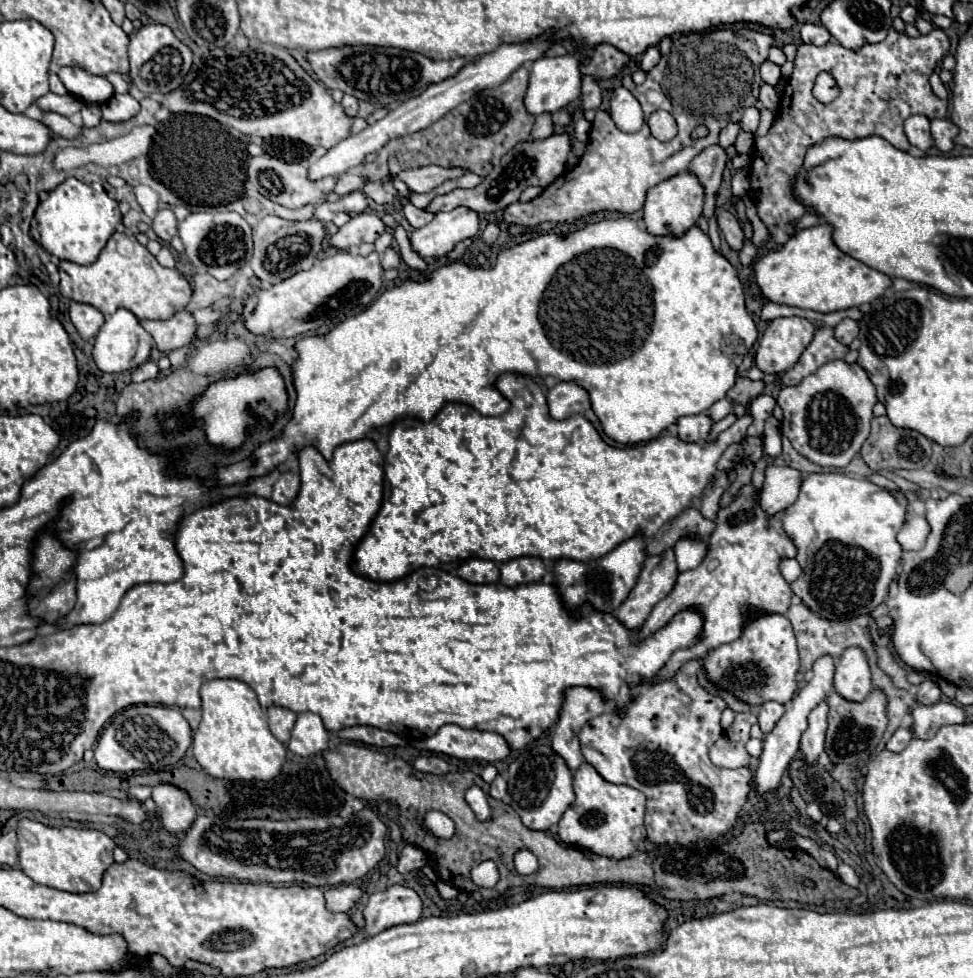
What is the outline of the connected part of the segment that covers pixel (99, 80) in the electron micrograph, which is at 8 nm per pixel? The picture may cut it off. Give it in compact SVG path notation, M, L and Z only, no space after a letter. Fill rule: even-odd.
M61 67L57 75L67 91L85 103L105 103L113 95L113 87L105 77L91 75L81 67Z

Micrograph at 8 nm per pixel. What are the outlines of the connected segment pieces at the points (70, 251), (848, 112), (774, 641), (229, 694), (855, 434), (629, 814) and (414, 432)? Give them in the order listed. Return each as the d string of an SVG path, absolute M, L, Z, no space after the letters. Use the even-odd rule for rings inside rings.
M67 177L59 187L49 191L45 201L39 203L35 219L39 223L41 245L47 253L77 265L91 265L97 261L101 249L121 223L121 213L117 201L103 189L99 191L75 177Z
M937 27L929 35L917 39L899 35L891 29L885 41L865 45L859 51L845 49L837 41L829 41L823 47L805 43L797 47L795 69L783 91L779 115L769 133L755 141L751 163L751 195L757 203L757 213L779 245L789 239L789 223L807 213L807 207L797 203L791 195L793 177L803 163L807 147L817 145L831 135L843 139L879 135L893 147L909 151L911 145L903 133L903 121L907 117L925 115L927 119L939 119L947 115L947 101L939 99L929 85L935 65L947 51L949 39ZM821 71L831 73L839 87L839 97L831 103L821 103L813 97L813 85Z
M755 615L751 617L737 641L709 651L705 659L705 669L711 681L719 687L733 691L739 699L749 705L759 705L765 701L789 703L797 691L797 669L799 655L793 635L793 627L783 615Z
M213 679L201 687L203 719L193 735L197 763L211 775L229 781L271 781L285 763L287 749L269 731L255 691L237 679Z
M831 361L805 377L799 385L783 387L777 403L783 409L781 431L803 457L823 467L847 467L849 461L859 453L863 441L869 437L869 423L873 419L873 405L877 403L877 397L873 383L857 363L847 365L845 361Z
M583 763L573 777L575 803L563 813L557 823L557 835L565 845L575 845L577 849L623 859L637 851L639 839L645 839L643 815L645 815L645 797L641 791L627 785L613 785L605 781L589 763Z
M505 373L496 380L495 386L502 395L505 395L505 399L511 403L511 407L499 417L483 417L475 409L465 409L463 405L455 405L455 407L443 407L429 423L425 423L421 419L413 419L413 417L403 417L395 423L393 431L389 433L389 451L385 455L385 495L383 495L381 511L373 519L373 523L371 523L369 531L365 533L365 537L353 549L351 569L357 575L367 577L371 581L379 581L379 583L393 583L397 579L407 577L409 573L413 573L419 567L441 567L443 563L457 565L463 559L471 559L471 557L489 559L489 561L495 561L495 563L497 561L503 563L503 561L523 557L523 555L531 555L531 557L539 557L539 559L551 559L551 561L559 559L559 557L569 557L569 559L577 559L577 561L603 557L605 553L609 553L613 547L627 541L635 533L643 533L643 535L651 537L667 521L675 519L681 511L691 507L691 503L695 499L699 499L703 495L705 487L711 483L711 479L715 475L715 465L717 465L721 453L731 443L739 443L741 439L745 439L747 437L745 431L753 421L751 413L745 413L727 431L723 431L719 435L719 439L709 441L707 447L703 447L699 443L683 443L676 436L661 436L653 439L653 441L619 449L619 447L607 445L597 435L597 429L583 415L571 415L563 421L551 419L549 413L547 413L547 403L545 403L543 389L529 375Z

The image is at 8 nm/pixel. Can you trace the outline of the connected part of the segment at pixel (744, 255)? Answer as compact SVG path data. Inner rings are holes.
M743 239L743 247L741 247L741 251L739 251L741 263L743 263L743 265L751 265L755 257L757 257L757 247L753 245L751 239Z

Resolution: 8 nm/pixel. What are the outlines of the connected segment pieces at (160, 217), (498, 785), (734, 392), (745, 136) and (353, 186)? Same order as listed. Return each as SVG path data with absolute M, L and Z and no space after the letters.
M161 209L153 219L153 231L161 241L171 241L177 235L177 217L171 209Z
M497 775L495 781L491 783L489 795L491 795L493 799L497 799L497 801L501 801L501 799L507 795L507 781L505 781L501 775Z
M739 377L733 389L727 393L727 399L733 405L749 405L753 397L763 393L763 387L765 387L763 381L749 381L747 377Z
M741 131L741 133L737 135L737 141L735 141L735 149L737 149L737 153L749 153L751 147L753 147L753 135Z
M343 173L343 175L339 175L333 193L335 195L347 195L347 193L357 191L361 187L363 187L363 179L359 173Z

